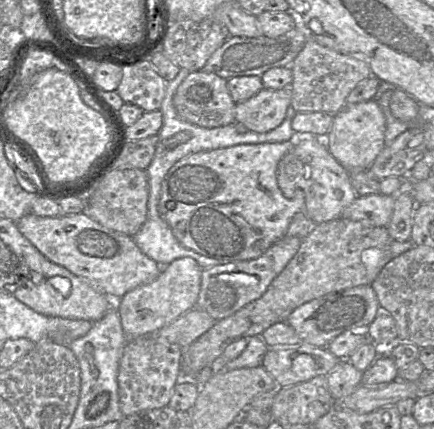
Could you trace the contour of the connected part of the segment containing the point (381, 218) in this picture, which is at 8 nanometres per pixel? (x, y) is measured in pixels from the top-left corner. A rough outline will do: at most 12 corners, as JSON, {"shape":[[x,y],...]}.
{"shape":[[357,196],[344,210],[344,219],[386,227],[395,196]]}

